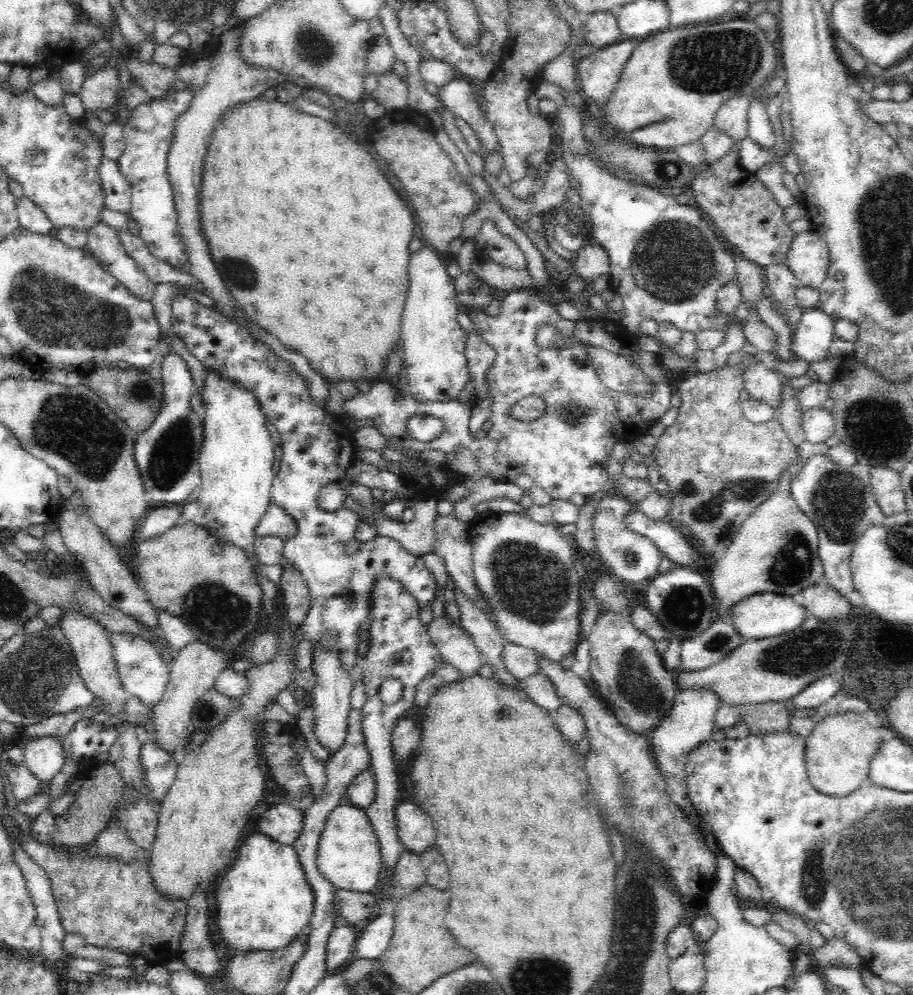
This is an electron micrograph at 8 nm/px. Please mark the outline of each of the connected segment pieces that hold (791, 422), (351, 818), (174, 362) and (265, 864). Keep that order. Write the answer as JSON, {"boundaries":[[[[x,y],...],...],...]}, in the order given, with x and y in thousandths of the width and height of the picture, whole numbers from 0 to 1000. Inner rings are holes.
{"boundaries":[[[[857,388],[857,396],[859,396],[859,404],[857,404],[857,412],[854,412],[854,426],[859,430],[859,434],[863,436],[863,442],[870,450],[876,452],[876,448],[883,444],[881,432],[878,432],[878,414],[876,408],[872,406],[872,396],[874,392],[867,392],[865,388]]],[[[370,810],[361,816],[357,830],[353,834],[353,842],[348,848],[346,858],[346,872],[348,876],[368,892],[379,896],[396,896],[396,898],[410,898],[412,890],[421,884],[421,868],[418,868],[418,856],[416,848],[412,844],[410,832],[405,828],[405,822],[399,814],[390,810]]],[[[186,352],[175,362],[177,390],[180,390],[180,408],[160,434],[149,436],[147,460],[151,474],[160,490],[162,507],[191,507],[206,503],[208,496],[217,496],[221,486],[219,476],[219,452],[221,452],[221,416],[212,416],[208,410],[208,400],[212,398],[210,376],[197,356]]],[[[276,838],[263,850],[256,870],[243,876],[237,892],[239,933],[248,949],[261,957],[304,955],[315,951],[344,919],[344,894],[322,850],[307,848],[294,838]]]]}

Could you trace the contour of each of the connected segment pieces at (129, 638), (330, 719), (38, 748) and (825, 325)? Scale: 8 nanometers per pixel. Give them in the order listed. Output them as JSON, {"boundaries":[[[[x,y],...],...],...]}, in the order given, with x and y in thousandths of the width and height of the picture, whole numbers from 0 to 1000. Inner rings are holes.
{"boundaries":[[[[145,635],[120,637],[120,647],[123,647],[127,675],[134,683],[136,695],[140,699],[147,699],[160,712],[171,712],[177,706],[184,685],[186,685],[186,669],[182,667],[182,663],[177,663],[175,653],[166,649],[158,639],[149,639]]],[[[344,651],[344,669],[346,675],[346,691],[342,693],[342,714],[344,714],[344,740],[346,744],[366,760],[370,754],[377,752],[381,740],[381,720],[386,714],[386,681],[375,671],[368,657],[359,651]]],[[[59,740],[37,742],[26,752],[26,770],[35,776],[44,786],[59,784],[72,766],[72,756],[68,752],[68,744]]],[[[896,308],[878,312],[867,346],[872,362],[883,362],[885,366],[889,366],[907,360],[909,358],[907,352],[913,342],[913,326],[916,322],[909,320]]]]}

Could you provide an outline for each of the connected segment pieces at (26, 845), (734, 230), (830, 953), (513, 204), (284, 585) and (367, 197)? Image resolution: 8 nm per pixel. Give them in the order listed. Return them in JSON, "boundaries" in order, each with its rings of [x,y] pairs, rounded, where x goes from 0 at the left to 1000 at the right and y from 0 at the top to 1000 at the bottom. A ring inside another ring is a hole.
{"boundaries":[[[[129,724],[127,736],[129,740],[116,760],[118,766],[129,774],[136,794],[145,794],[145,802],[136,802],[134,794],[131,804],[127,806],[125,816],[118,822],[118,828],[131,828],[142,848],[158,856],[158,864],[136,866],[123,860],[99,860],[96,848],[57,852],[37,844],[35,838],[24,838],[22,832],[15,830],[15,826],[4,830],[7,836],[20,846],[20,850],[24,850],[24,854],[55,880],[57,896],[72,939],[85,939],[99,951],[129,955],[140,959],[142,963],[156,963],[162,969],[175,971],[184,965],[193,967],[193,963],[197,961],[197,953],[206,937],[206,905],[177,898],[164,878],[164,856],[173,840],[171,834],[177,812],[177,806],[164,802],[164,790],[156,768],[156,752],[164,744],[164,740],[156,728],[145,728],[140,724]]],[[[811,145],[789,163],[775,165],[771,173],[765,173],[751,191],[758,197],[758,207],[762,207],[773,221],[784,229],[786,237],[791,237],[813,259],[828,263],[832,267],[859,265],[865,245],[870,241],[870,233],[865,231],[865,223],[861,221],[861,211],[852,205],[848,195],[837,187],[835,181],[813,169],[811,163]]],[[[909,943],[905,945],[905,951],[896,957],[889,957],[894,961],[894,965],[900,969],[900,971],[927,971],[927,973],[933,973],[933,975],[940,975],[944,977],[944,963],[942,959],[931,953],[931,949],[927,949],[927,945],[920,945],[920,943]]],[[[421,2],[418,6],[416,6],[416,12],[414,12],[414,18],[418,20],[418,24],[421,24],[421,34],[423,34],[423,38],[427,40],[427,46],[432,48],[432,52],[434,52],[434,58],[445,66],[445,70],[447,70],[447,74],[449,74],[449,80],[445,82],[445,86],[447,86],[447,109],[449,111],[453,111],[453,113],[460,113],[460,115],[480,115],[482,119],[484,119],[484,125],[486,125],[486,131],[491,133],[491,139],[495,141],[495,145],[508,155],[508,161],[513,163],[513,167],[515,167],[515,173],[517,175],[532,175],[532,179],[535,179],[535,183],[539,185],[539,191],[545,195],[545,199],[550,201],[550,207],[552,207],[552,213],[556,215],[556,217],[561,217],[561,219],[567,219],[567,221],[572,221],[574,225],[567,225],[567,229],[576,229],[578,227],[578,221],[583,219],[583,217],[596,217],[598,219],[598,215],[600,213],[607,213],[607,207],[613,207],[618,201],[622,201],[620,197],[622,197],[622,193],[627,191],[627,183],[631,181],[629,179],[629,175],[624,173],[624,169],[622,169],[622,165],[620,165],[620,161],[618,161],[618,143],[616,143],[616,133],[618,133],[618,125],[616,125],[616,119],[613,117],[605,117],[602,119],[602,125],[605,125],[605,137],[607,137],[607,153],[602,155],[602,165],[600,165],[600,169],[598,169],[598,181],[596,181],[596,185],[587,191],[587,199],[585,199],[585,205],[576,205],[574,201],[570,203],[563,195],[559,195],[559,189],[554,189],[554,187],[550,187],[545,181],[541,181],[535,173],[532,173],[532,169],[530,169],[530,161],[528,161],[528,157],[524,157],[521,153],[517,153],[515,149],[513,149],[513,145],[508,143],[508,137],[506,137],[506,131],[499,127],[499,123],[497,123],[497,119],[499,117],[495,117],[491,111],[486,111],[486,107],[482,105],[482,101],[480,101],[480,96],[473,96],[473,94],[469,94],[469,90],[467,90],[467,82],[462,80],[462,74],[460,74],[460,64],[462,64],[462,60],[464,60],[464,54],[460,52],[460,50],[456,50],[445,38],[442,38],[442,34],[438,32],[438,28],[436,28],[436,12],[425,4],[425,2]]],[[[315,565],[311,567],[311,575],[307,581],[307,603],[311,603],[315,623],[322,629],[331,629],[331,623],[340,615],[340,593],[331,583],[329,575],[320,571]]],[[[287,98],[287,101],[272,103],[272,105],[261,105],[261,107],[256,107],[254,115],[252,115],[241,127],[237,127],[234,133],[237,133],[237,135],[234,135],[234,139],[232,139],[232,145],[230,145],[230,149],[228,149],[228,157],[226,157],[226,163],[223,163],[223,187],[221,187],[221,193],[219,193],[221,223],[223,223],[223,229],[221,229],[221,231],[223,231],[223,235],[226,235],[226,241],[230,243],[230,255],[232,255],[232,261],[234,261],[237,269],[239,269],[239,275],[243,277],[243,281],[245,281],[248,289],[252,291],[254,299],[258,302],[258,306],[265,308],[265,314],[267,314],[276,324],[280,324],[285,330],[289,330],[296,338],[304,340],[304,344],[307,344],[315,354],[322,354],[322,356],[331,358],[331,360],[340,366],[340,370],[342,370],[346,376],[350,376],[357,384],[368,384],[368,386],[372,386],[372,384],[386,384],[388,388],[390,388],[392,384],[405,384],[405,386],[418,384],[418,382],[423,380],[423,368],[425,368],[427,360],[434,356],[436,344],[440,342],[440,336],[438,336],[438,320],[440,320],[440,312],[442,312],[442,306],[445,306],[445,299],[447,299],[447,267],[449,267],[449,259],[451,259],[449,243],[451,243],[453,231],[456,231],[451,211],[445,207],[445,203],[442,203],[442,201],[438,199],[438,195],[432,191],[432,187],[423,181],[423,177],[416,173],[416,169],[414,169],[414,165],[412,165],[412,159],[407,159],[407,155],[401,153],[399,147],[386,143],[379,135],[375,135],[375,133],[372,133],[364,123],[359,123],[359,121],[353,121],[353,119],[348,119],[348,117],[335,117],[335,115],[331,115],[331,113],[324,113],[324,107],[320,109],[318,105],[311,105],[311,103],[294,103],[294,101],[289,101],[289,98]]]]}

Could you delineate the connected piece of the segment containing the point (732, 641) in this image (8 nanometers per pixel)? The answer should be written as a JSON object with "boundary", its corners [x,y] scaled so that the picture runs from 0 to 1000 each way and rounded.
{"boundary":[[[782,625],[769,639],[762,643],[751,643],[747,647],[747,661],[745,661],[745,675],[765,675],[773,673],[791,663],[795,663],[808,649],[819,645],[815,639],[808,637],[804,627]]]}

